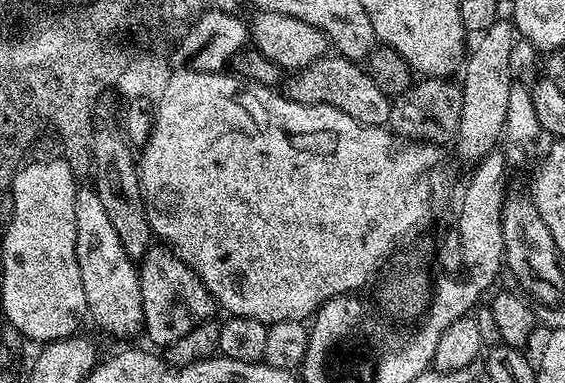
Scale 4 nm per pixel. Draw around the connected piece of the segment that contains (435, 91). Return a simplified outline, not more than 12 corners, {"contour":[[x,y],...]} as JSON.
{"contour":[[416,80],[391,98],[387,125],[440,147],[461,127],[454,80]]}

